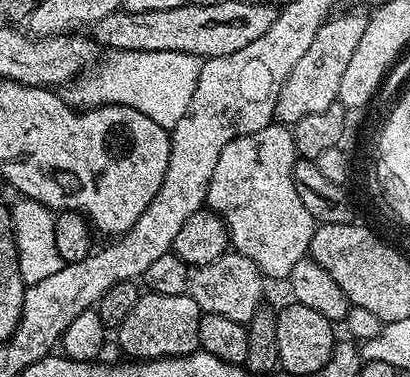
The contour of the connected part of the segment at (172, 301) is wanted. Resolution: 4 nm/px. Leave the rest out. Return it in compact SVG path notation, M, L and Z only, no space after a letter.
M144 292L134 305L133 311L125 315L117 330L119 345L131 359L156 361L158 357L184 357L200 352L197 327L201 310L193 303L190 293L161 295Z

